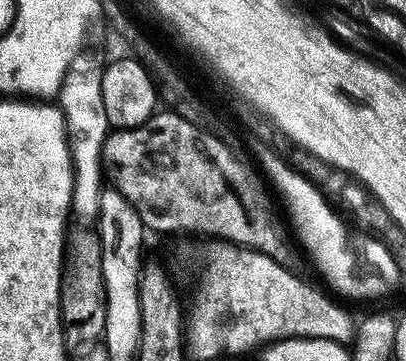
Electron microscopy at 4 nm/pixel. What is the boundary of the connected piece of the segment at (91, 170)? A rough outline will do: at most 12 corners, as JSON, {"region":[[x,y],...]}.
{"region":[[71,71],[56,98],[76,188],[72,217],[98,224],[112,132],[101,76]]}

